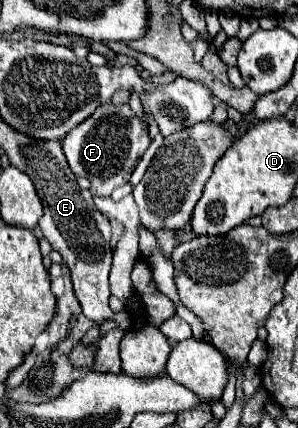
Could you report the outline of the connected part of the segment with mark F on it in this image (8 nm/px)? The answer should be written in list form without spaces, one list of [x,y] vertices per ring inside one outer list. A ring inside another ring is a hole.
[[[106,103],[106,105],[100,105],[76,129],[72,129],[68,137],[64,137],[62,149],[70,169],[76,175],[86,177],[90,181],[92,193],[98,197],[110,197],[110,193],[116,187],[126,185],[130,181],[134,167],[142,159],[150,143],[152,143],[152,137],[148,133],[148,127],[130,109],[128,103],[122,103],[122,105]]]

